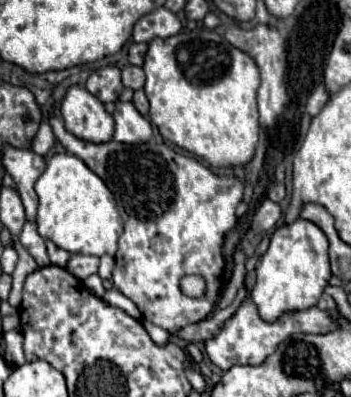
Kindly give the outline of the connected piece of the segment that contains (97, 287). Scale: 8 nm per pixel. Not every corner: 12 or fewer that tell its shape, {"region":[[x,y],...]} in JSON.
{"region":[[98,274],[89,276],[84,285],[102,298],[106,292]]}

